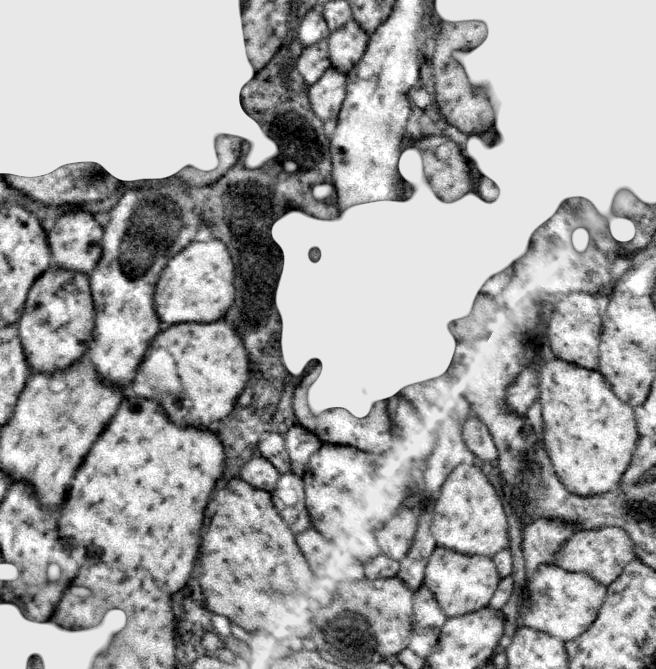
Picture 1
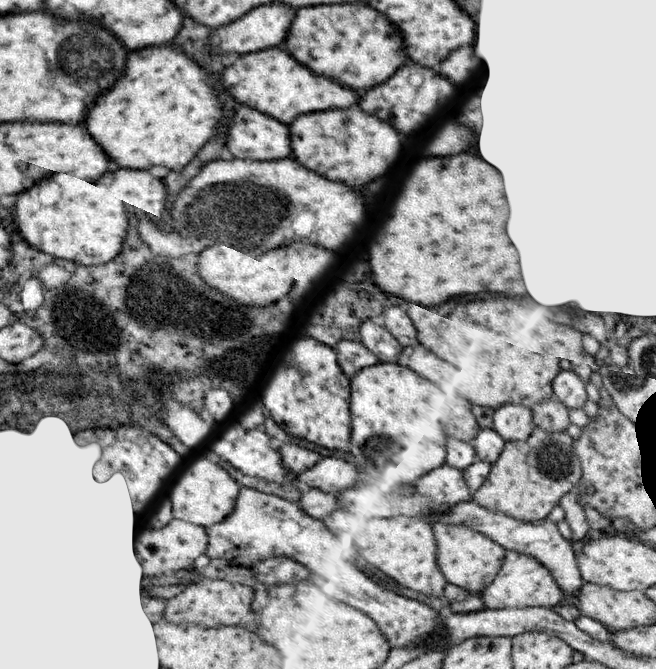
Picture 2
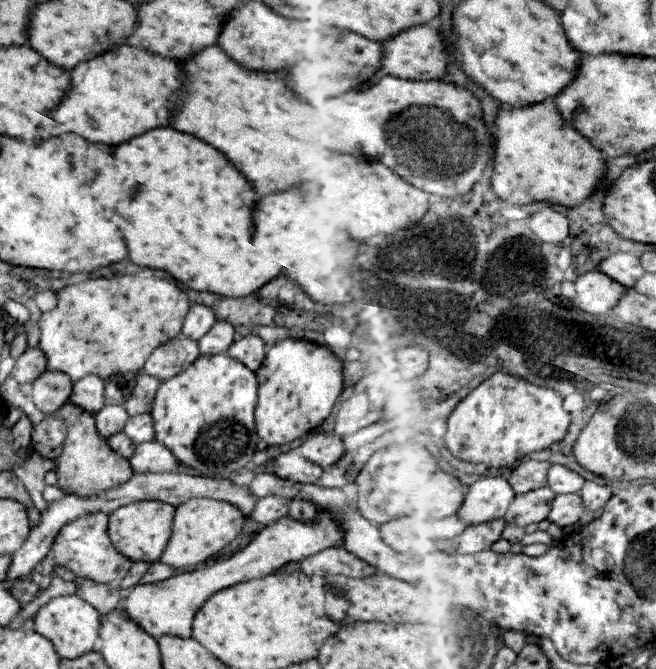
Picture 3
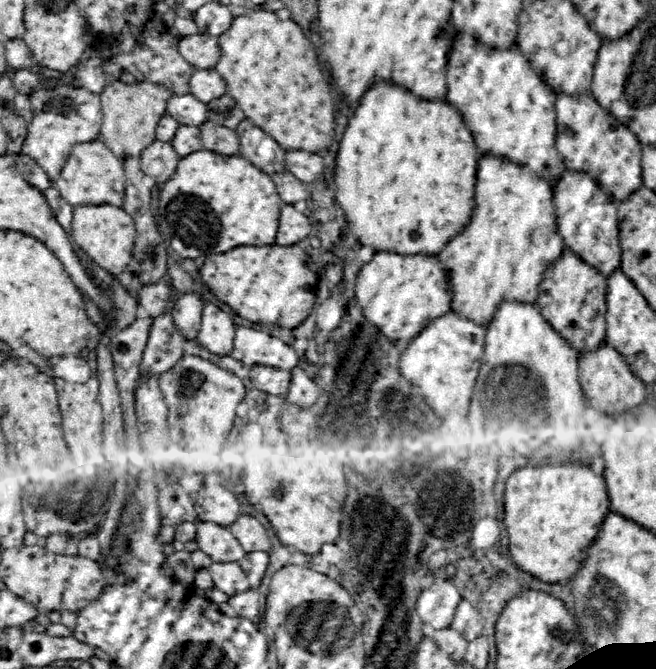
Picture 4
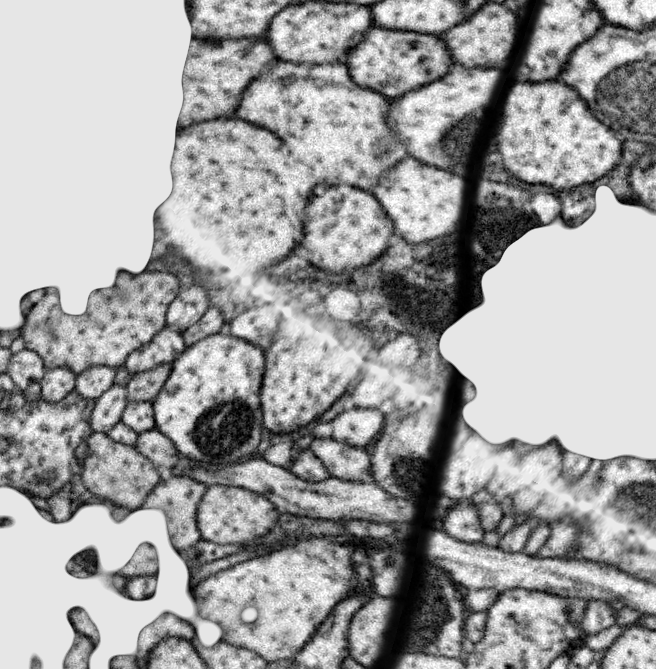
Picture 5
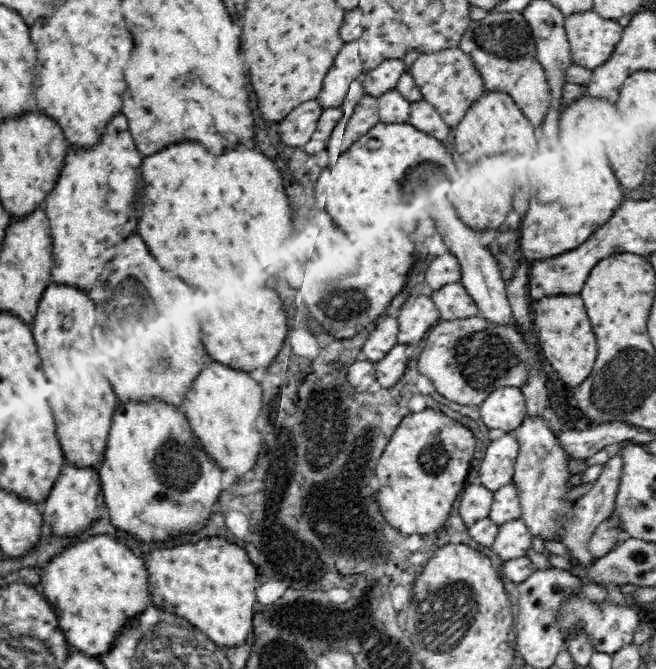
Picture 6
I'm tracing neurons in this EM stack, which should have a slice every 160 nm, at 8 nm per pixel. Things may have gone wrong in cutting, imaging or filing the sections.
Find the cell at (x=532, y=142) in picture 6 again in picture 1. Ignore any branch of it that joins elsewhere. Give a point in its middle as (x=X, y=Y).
(x=462, y=583)

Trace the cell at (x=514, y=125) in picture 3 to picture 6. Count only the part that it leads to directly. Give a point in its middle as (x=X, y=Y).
(x=212, y=582)

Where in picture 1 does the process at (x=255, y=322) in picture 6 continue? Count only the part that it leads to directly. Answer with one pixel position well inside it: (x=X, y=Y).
(x=198, y=371)

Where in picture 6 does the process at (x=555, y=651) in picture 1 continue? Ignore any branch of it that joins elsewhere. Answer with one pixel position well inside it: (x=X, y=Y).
(x=592, y=39)

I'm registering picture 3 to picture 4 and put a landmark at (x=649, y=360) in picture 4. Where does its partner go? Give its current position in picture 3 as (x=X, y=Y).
(x=437, y=7)

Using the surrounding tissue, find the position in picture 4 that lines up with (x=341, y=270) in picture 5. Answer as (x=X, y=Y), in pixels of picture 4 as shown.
(x=359, y=319)

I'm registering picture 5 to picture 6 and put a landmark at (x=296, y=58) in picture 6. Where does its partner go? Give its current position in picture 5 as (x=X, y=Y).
(x=121, y=322)

